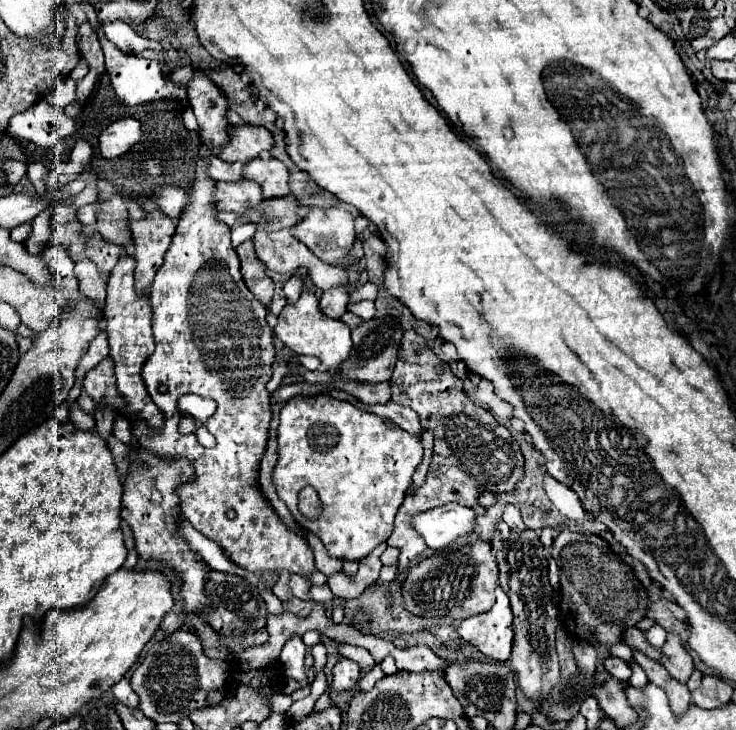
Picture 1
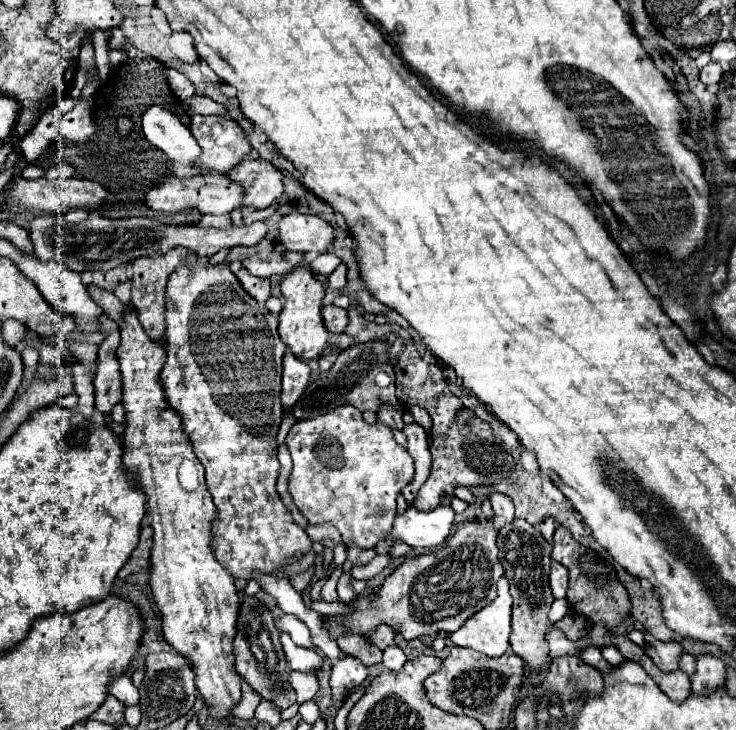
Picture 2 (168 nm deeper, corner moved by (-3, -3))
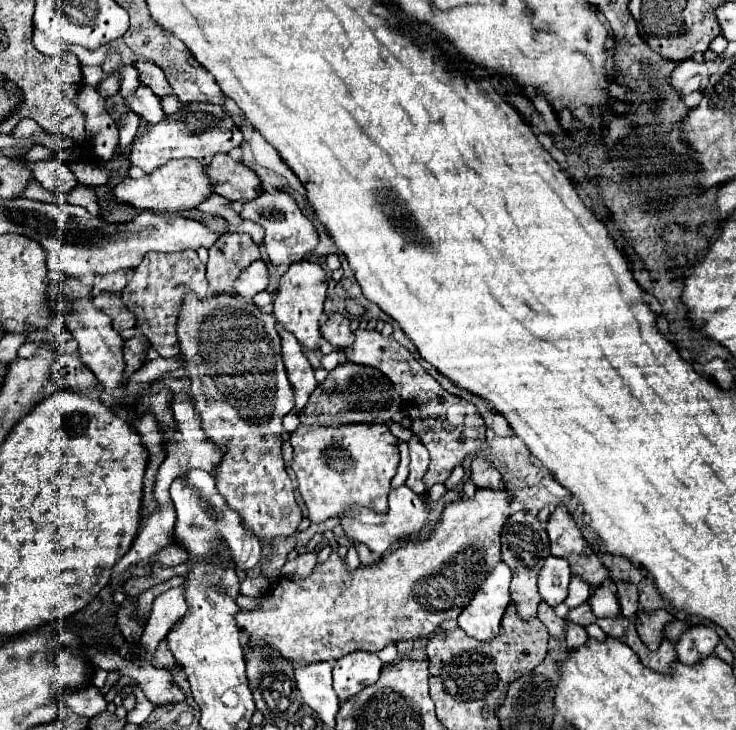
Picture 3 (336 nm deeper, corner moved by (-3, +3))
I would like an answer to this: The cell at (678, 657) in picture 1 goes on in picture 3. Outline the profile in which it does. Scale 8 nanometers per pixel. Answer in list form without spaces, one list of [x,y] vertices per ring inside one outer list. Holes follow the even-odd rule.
[[[656,610],[654,614],[646,614],[646,612],[638,612],[636,618],[636,630],[642,638],[642,642],[648,646],[648,650],[658,650],[660,642],[666,638],[664,628],[666,624],[670,624],[674,620],[674,616],[666,610]]]

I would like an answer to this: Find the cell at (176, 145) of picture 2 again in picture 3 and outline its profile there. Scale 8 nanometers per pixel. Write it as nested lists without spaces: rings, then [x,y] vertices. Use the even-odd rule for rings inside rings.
[[[138,86],[134,98],[128,102],[130,108],[140,114],[150,126],[152,124],[158,124],[166,118],[164,110],[162,110],[162,104],[160,104],[160,98],[148,88],[148,86]]]

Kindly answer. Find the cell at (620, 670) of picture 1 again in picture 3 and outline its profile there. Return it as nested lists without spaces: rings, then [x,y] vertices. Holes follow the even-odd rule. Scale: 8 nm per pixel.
[[[572,622],[566,624],[566,644],[568,644],[568,650],[580,648],[580,646],[584,646],[588,640],[590,640],[590,636],[586,634],[586,630],[584,630],[582,626],[572,624]]]

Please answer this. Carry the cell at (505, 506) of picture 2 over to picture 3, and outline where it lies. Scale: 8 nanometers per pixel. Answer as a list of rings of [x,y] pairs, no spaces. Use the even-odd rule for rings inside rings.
[[[476,458],[470,466],[470,472],[472,472],[472,482],[478,486],[478,488],[492,488],[492,490],[500,490],[502,488],[502,480],[500,480],[500,474],[498,470],[484,458]]]

